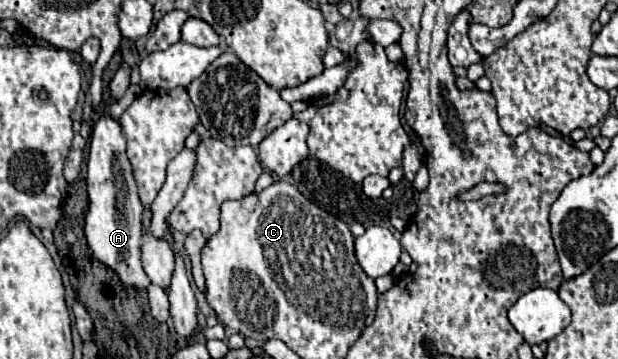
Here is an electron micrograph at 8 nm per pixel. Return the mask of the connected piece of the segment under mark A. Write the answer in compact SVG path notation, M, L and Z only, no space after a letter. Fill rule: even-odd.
M103 116L93 126L91 150L87 160L87 194L89 208L85 216L85 238L93 256L111 268L123 286L127 288L147 288L149 278L141 266L141 234L143 234L143 212L137 184L133 178L133 168L125 154L125 138L121 134L119 122Z

